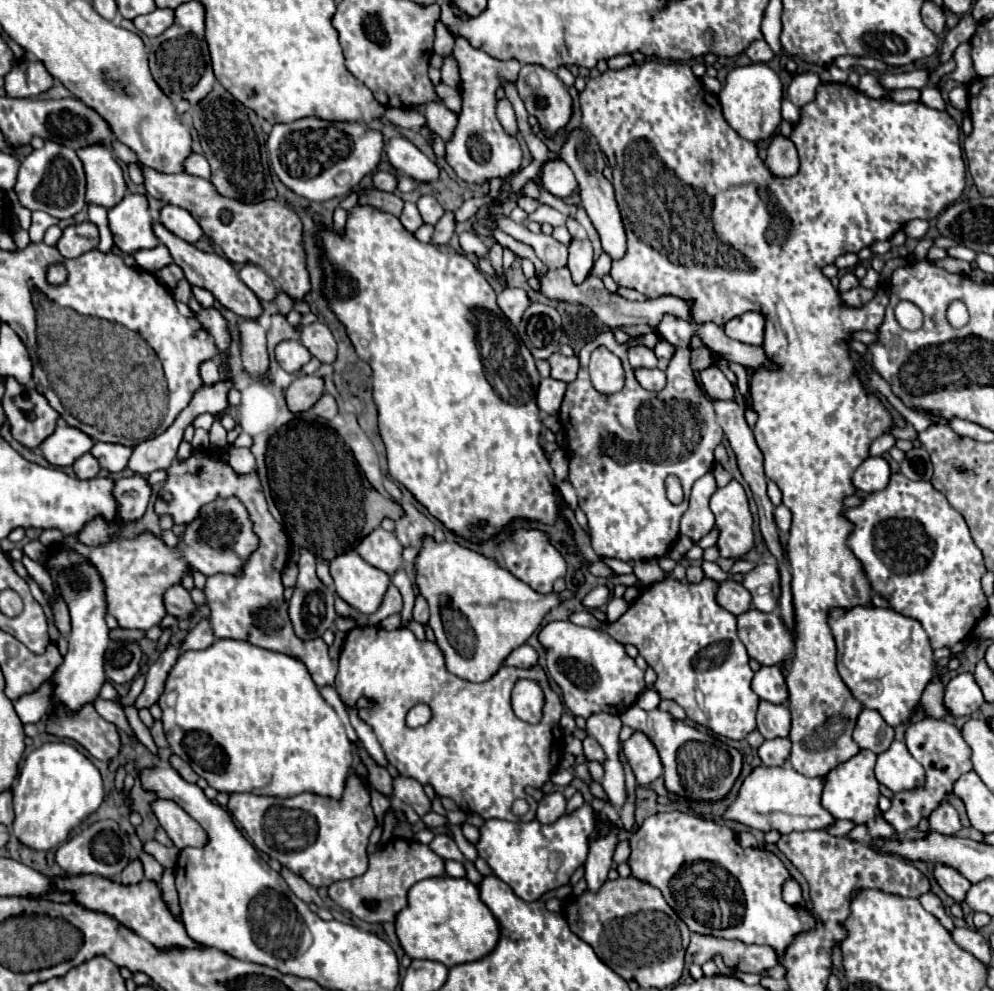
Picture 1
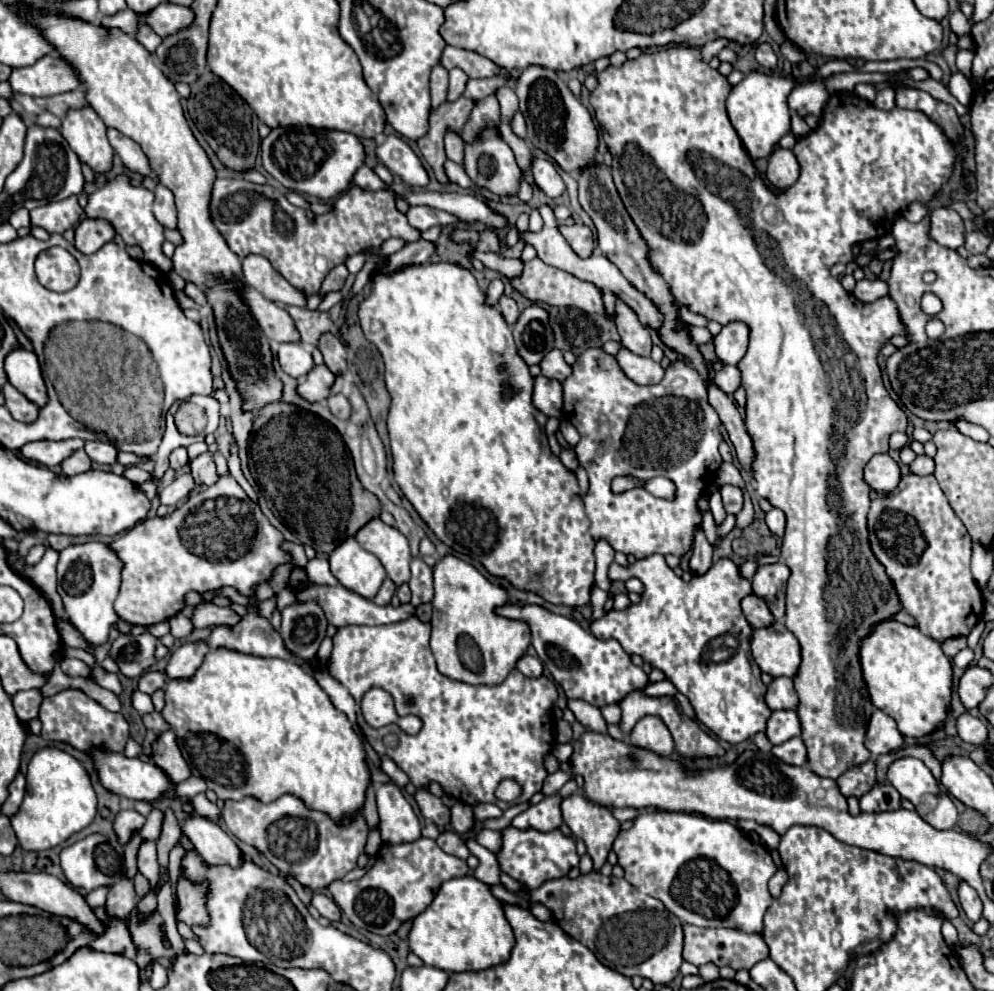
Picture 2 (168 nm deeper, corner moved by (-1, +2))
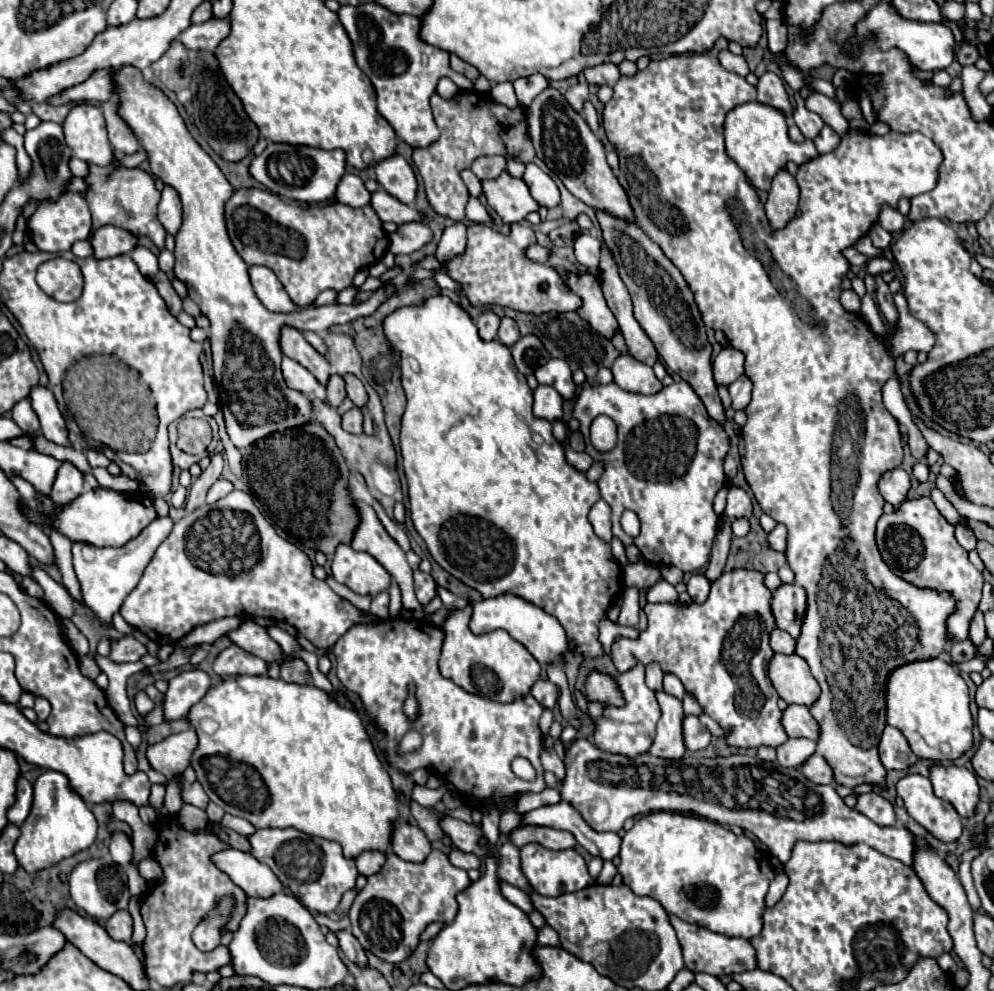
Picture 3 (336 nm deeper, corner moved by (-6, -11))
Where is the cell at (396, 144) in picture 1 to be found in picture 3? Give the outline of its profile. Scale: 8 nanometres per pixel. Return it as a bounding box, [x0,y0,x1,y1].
[374,156,418,204]

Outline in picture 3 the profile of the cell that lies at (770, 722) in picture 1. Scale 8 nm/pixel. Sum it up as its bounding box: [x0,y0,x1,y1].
[776,738,816,768]

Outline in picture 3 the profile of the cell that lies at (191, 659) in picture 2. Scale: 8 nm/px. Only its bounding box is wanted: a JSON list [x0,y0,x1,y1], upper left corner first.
[164,670,210,720]

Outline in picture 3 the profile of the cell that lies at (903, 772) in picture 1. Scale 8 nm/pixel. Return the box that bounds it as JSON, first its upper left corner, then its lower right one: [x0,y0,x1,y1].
[896,774,962,842]

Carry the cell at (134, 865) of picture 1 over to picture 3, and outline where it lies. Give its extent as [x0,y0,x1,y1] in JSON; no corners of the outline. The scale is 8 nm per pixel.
[106,910,132,942]

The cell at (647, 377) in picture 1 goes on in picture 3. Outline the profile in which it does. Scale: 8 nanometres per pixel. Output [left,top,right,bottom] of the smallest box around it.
[612,354,662,394]

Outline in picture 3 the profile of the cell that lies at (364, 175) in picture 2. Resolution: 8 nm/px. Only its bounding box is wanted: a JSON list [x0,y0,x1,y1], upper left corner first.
[334,174,370,206]

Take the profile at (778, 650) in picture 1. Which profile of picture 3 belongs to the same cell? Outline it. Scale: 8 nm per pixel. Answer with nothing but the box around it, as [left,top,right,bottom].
[770,654,818,706]

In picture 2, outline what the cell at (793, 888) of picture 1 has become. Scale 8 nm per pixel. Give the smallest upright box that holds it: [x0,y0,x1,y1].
[769,869,789,897]

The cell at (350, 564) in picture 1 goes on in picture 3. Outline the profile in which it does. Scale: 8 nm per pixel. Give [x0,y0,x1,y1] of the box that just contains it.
[332,544,392,596]

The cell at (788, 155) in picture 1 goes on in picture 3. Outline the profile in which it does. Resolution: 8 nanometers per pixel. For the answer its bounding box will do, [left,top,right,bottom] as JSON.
[766,170,800,230]

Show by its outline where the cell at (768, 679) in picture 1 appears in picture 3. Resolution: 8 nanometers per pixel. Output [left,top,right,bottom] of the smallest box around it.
[782,704,820,740]

